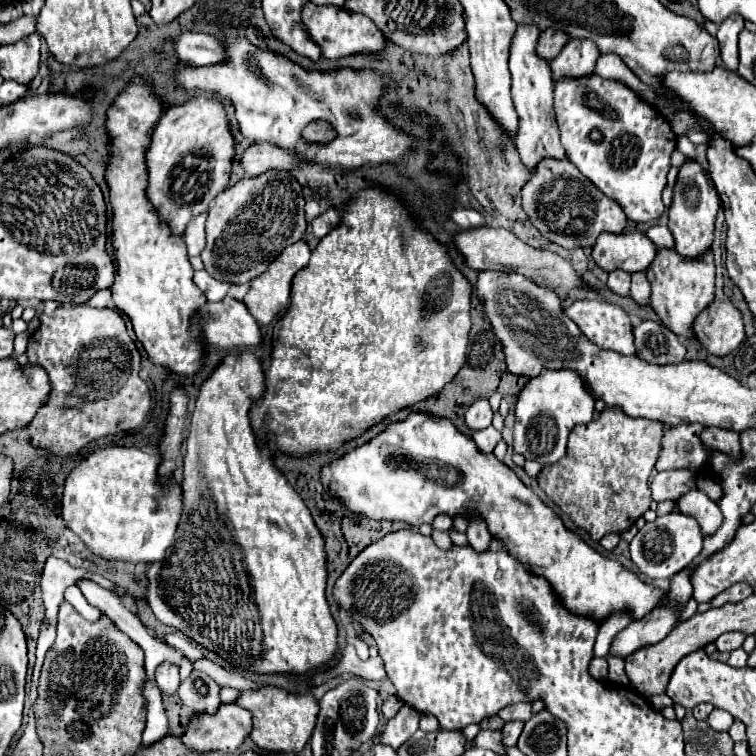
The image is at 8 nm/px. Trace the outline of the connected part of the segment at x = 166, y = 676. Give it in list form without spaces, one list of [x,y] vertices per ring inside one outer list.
[[[170,662],[160,664],[156,670],[156,684],[162,690],[162,694],[176,694],[178,686],[180,686],[178,666],[174,666]]]

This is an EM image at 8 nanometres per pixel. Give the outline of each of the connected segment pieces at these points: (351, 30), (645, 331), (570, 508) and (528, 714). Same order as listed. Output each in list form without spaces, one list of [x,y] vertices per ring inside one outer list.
[[[306,2],[306,6],[302,6],[302,22],[308,28],[310,38],[322,48],[322,56],[332,60],[356,52],[380,52],[384,46],[384,36],[378,26],[374,26],[374,22],[370,22],[370,18],[366,18],[364,14],[348,12],[346,8]]]
[[[642,320],[642,324],[634,328],[634,338],[636,338],[636,356],[650,364],[678,364],[686,356],[686,348],[678,340],[678,336],[660,322]]]
[[[604,408],[598,420],[580,424],[570,432],[566,456],[556,464],[544,466],[538,484],[546,496],[584,528],[592,540],[610,532],[624,532],[650,508],[652,502],[648,478],[662,452],[662,422],[648,418],[630,418],[616,408]]]
[[[522,702],[522,704],[512,704],[512,706],[506,706],[500,714],[498,714],[504,722],[510,722],[510,720],[530,720],[532,718],[532,706]]]

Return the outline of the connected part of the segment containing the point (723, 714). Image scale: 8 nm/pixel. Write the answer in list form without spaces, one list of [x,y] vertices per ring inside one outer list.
[[[714,710],[708,716],[708,724],[718,732],[728,732],[733,722],[733,716],[724,710]]]

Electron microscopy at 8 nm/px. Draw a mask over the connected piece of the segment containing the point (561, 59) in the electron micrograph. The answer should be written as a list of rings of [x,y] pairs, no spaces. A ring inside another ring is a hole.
[[[572,38],[562,48],[562,52],[550,62],[552,64],[552,78],[558,80],[560,76],[586,76],[594,72],[594,64],[598,60],[598,48],[590,40]]]

